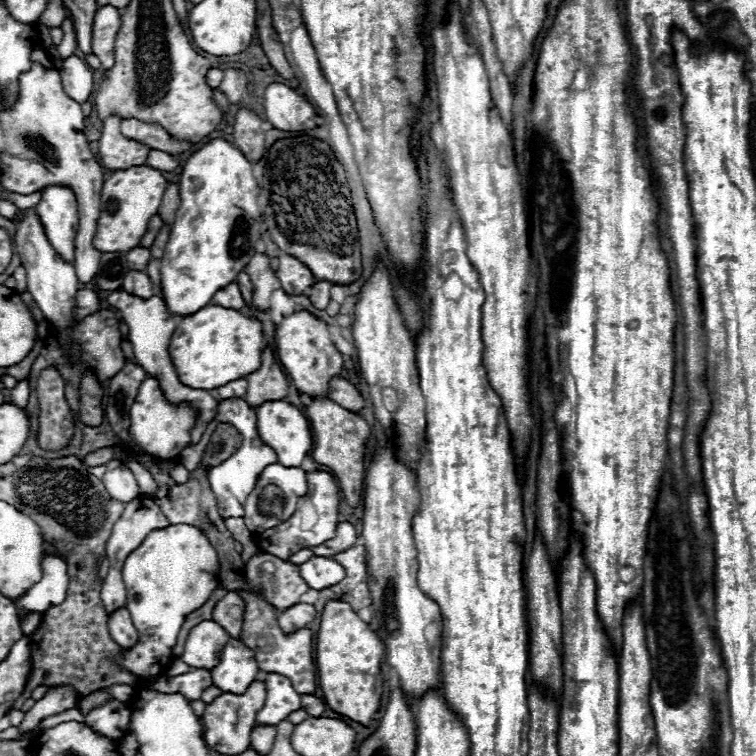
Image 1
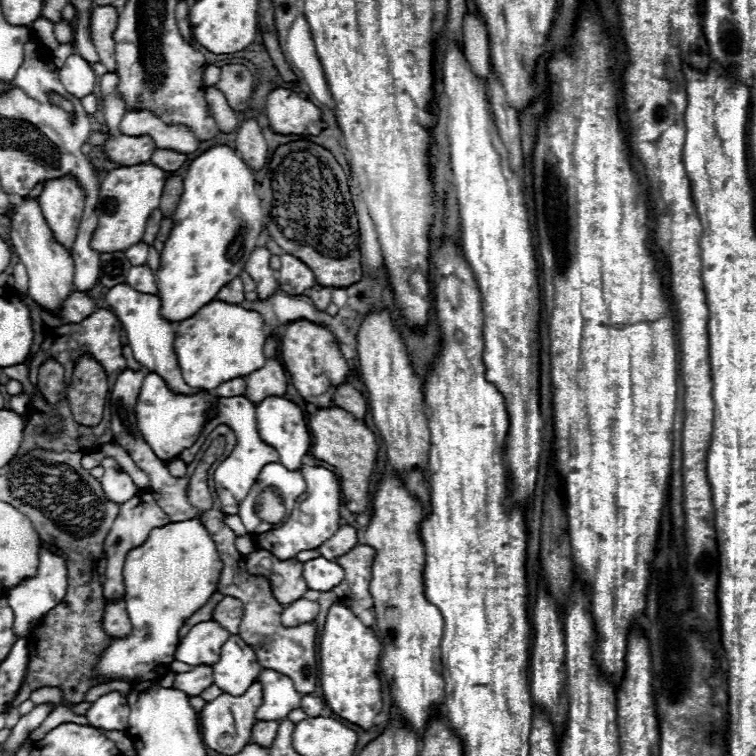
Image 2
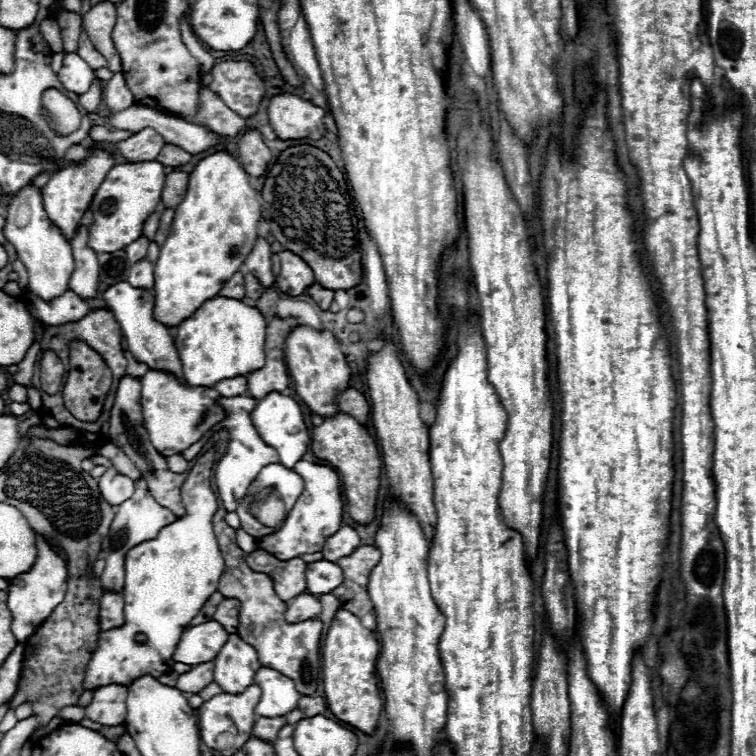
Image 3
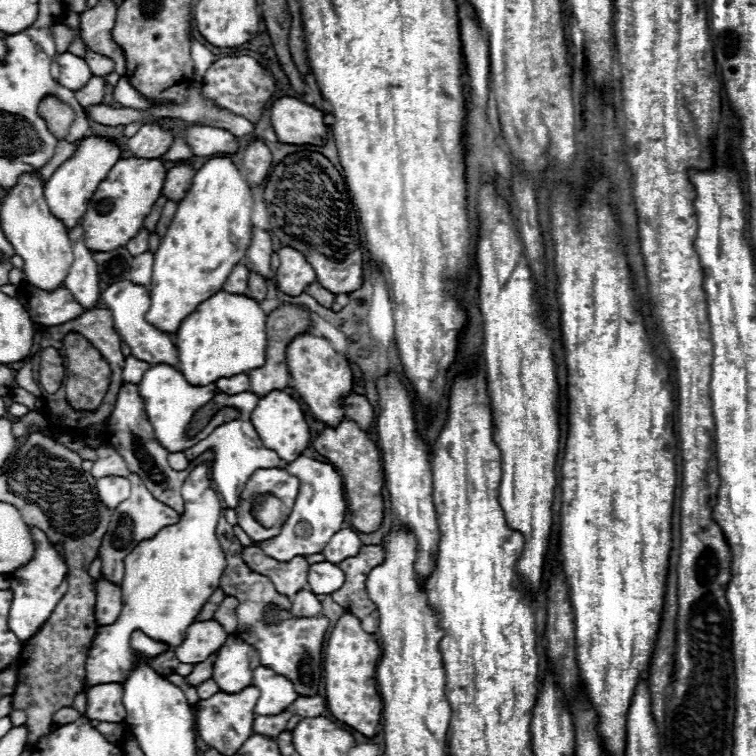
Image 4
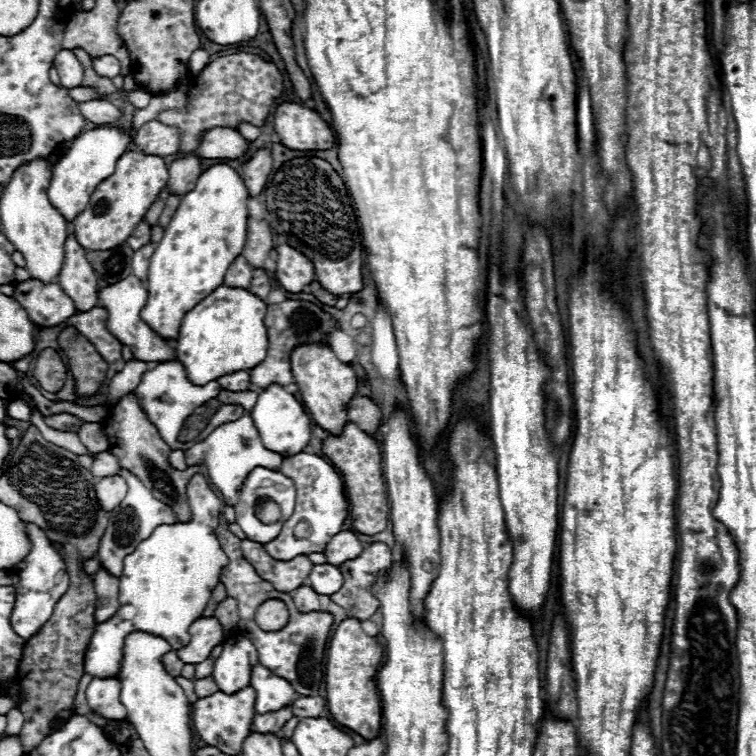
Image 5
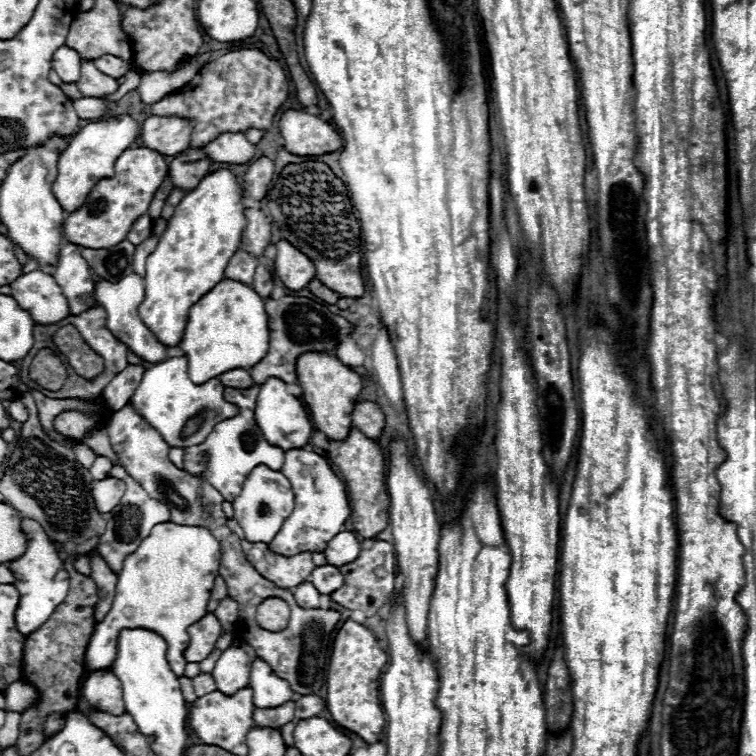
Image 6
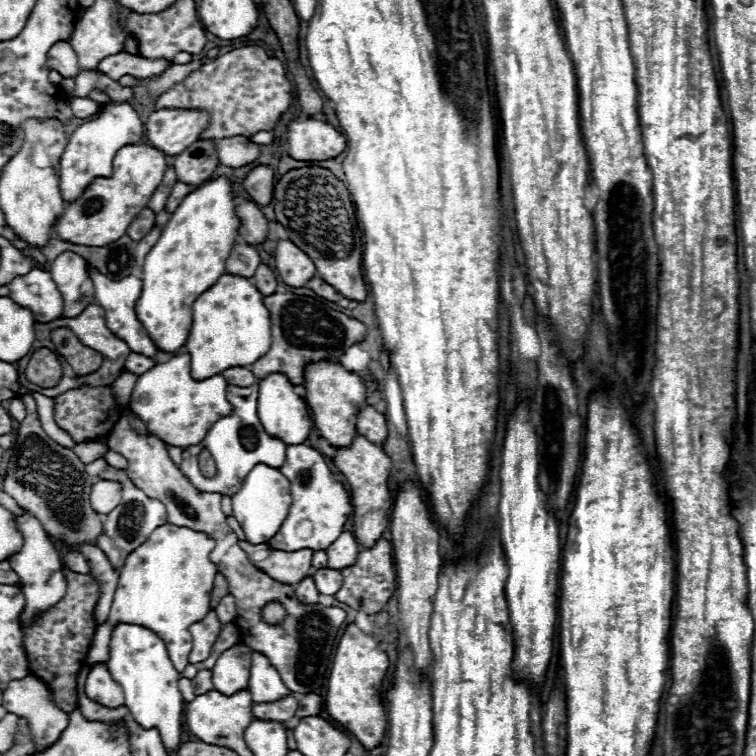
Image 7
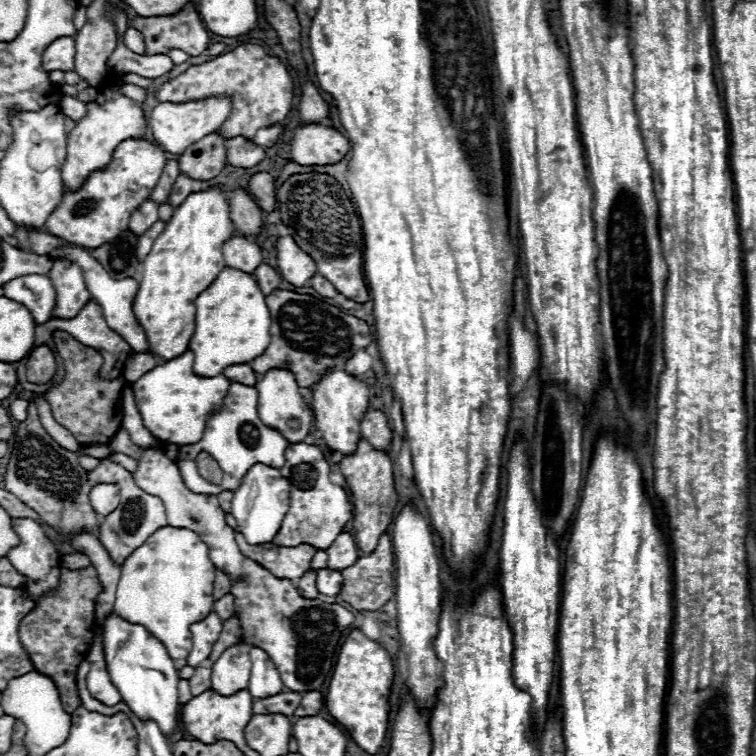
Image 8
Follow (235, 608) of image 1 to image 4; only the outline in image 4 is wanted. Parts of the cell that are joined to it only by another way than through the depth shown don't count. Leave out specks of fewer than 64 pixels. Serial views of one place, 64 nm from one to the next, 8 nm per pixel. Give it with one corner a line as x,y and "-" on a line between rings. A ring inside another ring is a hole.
226,596
222,600
222,604
218,606
218,610
214,612
214,620
218,620
228,634
234,634
236,626
238,626
236,608
238,608
238,600
234,596

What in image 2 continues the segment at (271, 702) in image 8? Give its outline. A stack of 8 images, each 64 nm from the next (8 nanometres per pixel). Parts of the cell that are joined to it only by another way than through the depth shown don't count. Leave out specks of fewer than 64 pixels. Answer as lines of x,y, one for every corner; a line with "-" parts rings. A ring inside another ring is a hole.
256,722
252,728
252,742
262,748
270,748
276,738
278,724
280,722

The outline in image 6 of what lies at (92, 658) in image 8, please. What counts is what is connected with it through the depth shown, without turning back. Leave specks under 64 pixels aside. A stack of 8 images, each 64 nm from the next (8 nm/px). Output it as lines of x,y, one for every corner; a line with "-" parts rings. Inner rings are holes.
98,670
88,674
88,680
84,684
84,698
96,710
102,710
114,716
126,712
124,700
122,700
122,686
118,678
108,670

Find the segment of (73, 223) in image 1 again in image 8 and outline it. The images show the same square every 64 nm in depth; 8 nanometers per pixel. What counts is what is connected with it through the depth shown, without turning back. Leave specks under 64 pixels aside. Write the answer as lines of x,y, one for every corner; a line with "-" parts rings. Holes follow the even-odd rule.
108,76
108,78
118,78
118,80
106,80
98,92
100,96
96,102
88,104
88,114
82,118
74,130
68,134
68,146
66,146
66,162
62,164
62,184
66,190
78,190
86,178
94,170
104,170
110,164
110,158
120,142
126,138
142,138
146,132
146,120
142,108
132,102
126,96
120,96
116,88
122,86
122,76

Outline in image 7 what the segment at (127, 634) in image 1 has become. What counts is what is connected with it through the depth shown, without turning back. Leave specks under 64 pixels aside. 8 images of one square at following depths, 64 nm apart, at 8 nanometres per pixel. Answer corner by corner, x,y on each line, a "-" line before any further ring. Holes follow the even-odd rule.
84,544
78,548
84,558
88,560
90,564
90,574
94,576
94,580
100,586
100,600
98,600
98,606
94,610
94,616
96,616
96,622
102,624
106,622
108,618
108,612
110,612
110,606
112,606
112,598
114,598
114,590
116,590
116,584
118,584
118,570
112,568
112,564
108,562
106,554
94,546
94,544

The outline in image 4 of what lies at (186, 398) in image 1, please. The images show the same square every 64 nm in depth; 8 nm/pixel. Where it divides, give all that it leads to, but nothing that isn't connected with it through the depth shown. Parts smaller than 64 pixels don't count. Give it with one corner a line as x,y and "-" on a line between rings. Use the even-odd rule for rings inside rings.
130,280
116,282
114,286
108,286
102,292
102,302
112,312
114,328
120,334
120,338
130,346
130,352
134,358
148,362
152,366
156,366
156,364
176,366
178,364
178,350
172,344
170,336
166,332
158,330
154,324
146,322
146,312
150,310
150,292
144,286
136,286

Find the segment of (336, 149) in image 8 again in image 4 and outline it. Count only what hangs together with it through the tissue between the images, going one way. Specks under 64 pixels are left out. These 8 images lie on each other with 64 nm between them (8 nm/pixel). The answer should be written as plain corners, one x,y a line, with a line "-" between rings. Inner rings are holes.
282,96
272,104
270,120
272,120
272,128
278,136
278,140
284,144
322,144
322,142
326,142
328,132
330,132
330,128
324,124
322,110
318,110
298,98
292,98
292,96

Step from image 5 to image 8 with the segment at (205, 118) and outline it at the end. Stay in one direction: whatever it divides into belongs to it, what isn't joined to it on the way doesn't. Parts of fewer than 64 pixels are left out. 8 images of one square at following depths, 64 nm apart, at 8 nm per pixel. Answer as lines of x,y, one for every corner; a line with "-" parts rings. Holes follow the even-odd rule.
244,44
234,48
232,52
220,54
210,62
204,62
200,66
190,66
178,78
164,82
156,94
160,102
192,102
198,98
229,94
230,98
233,98
230,118
216,130
216,134
222,134
224,138
244,136
252,140
256,130
274,126
284,120
284,116
292,106
294,98
292,90
294,90
292,78
286,72
286,66
278,58
268,56
262,46

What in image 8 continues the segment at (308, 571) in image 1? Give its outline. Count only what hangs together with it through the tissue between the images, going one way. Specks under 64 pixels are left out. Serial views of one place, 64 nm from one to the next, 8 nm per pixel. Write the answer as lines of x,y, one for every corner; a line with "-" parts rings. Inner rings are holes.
316,570
316,586
324,596
336,596
342,588
342,574
338,570

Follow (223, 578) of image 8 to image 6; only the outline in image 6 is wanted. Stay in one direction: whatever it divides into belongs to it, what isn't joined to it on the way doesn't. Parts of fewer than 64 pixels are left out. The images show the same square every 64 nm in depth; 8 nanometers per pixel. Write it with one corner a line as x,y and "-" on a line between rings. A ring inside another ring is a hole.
218,576
216,578
216,584
214,584
214,588
212,588
212,596
210,596
210,602
208,602
208,612
214,612
216,610
216,606
218,606
218,602
222,600
222,598
226,598
228,596
228,590
226,590
226,584
224,584
224,580

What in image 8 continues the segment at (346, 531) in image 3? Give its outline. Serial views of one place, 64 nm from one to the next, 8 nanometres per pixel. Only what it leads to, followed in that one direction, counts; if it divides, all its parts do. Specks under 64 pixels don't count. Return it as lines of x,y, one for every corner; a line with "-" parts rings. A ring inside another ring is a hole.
342,532
326,550
328,554
328,566
332,570
344,570
346,566
352,566
358,560
358,546
352,538
352,534

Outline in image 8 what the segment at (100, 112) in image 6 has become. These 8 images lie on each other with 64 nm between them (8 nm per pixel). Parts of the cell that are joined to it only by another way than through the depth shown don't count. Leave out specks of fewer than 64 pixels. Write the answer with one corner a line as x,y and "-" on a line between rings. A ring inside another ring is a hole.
64,96
62,98
62,112
72,118
72,120
80,120
86,116
86,102
80,102
76,98
70,98
70,96

